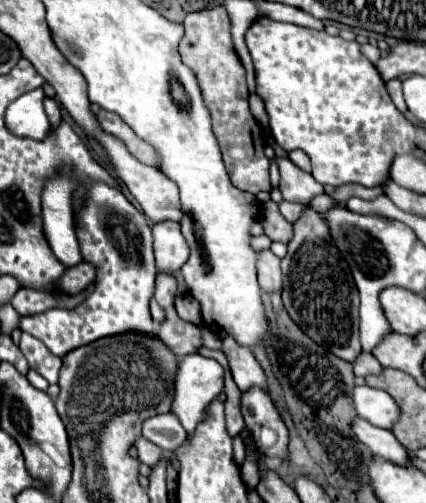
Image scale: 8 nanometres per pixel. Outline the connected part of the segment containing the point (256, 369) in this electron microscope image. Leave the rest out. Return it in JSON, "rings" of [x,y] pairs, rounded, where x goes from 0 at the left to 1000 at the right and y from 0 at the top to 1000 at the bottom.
{"rings":[[[523,666],[519,674],[519,698],[528,702],[538,718],[538,734],[547,742],[547,753],[566,777],[580,777],[589,765],[608,765],[627,773],[622,765],[622,742],[613,726],[599,718],[585,690],[556,682],[542,666]]]}

